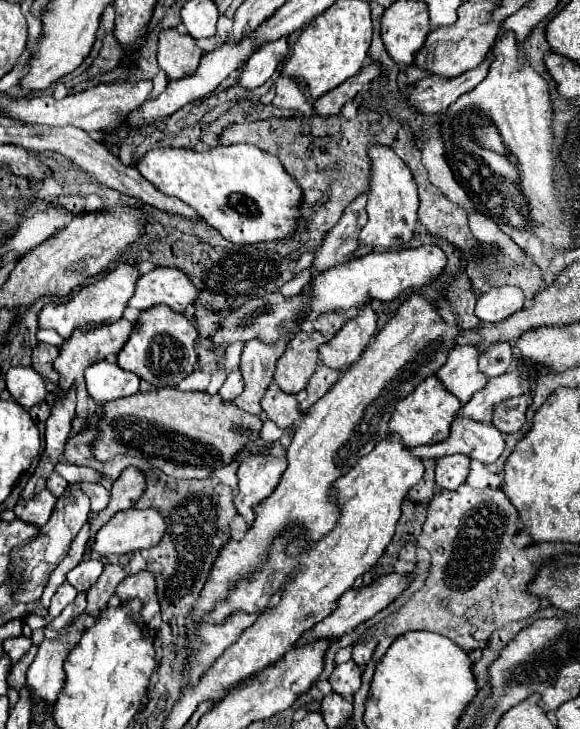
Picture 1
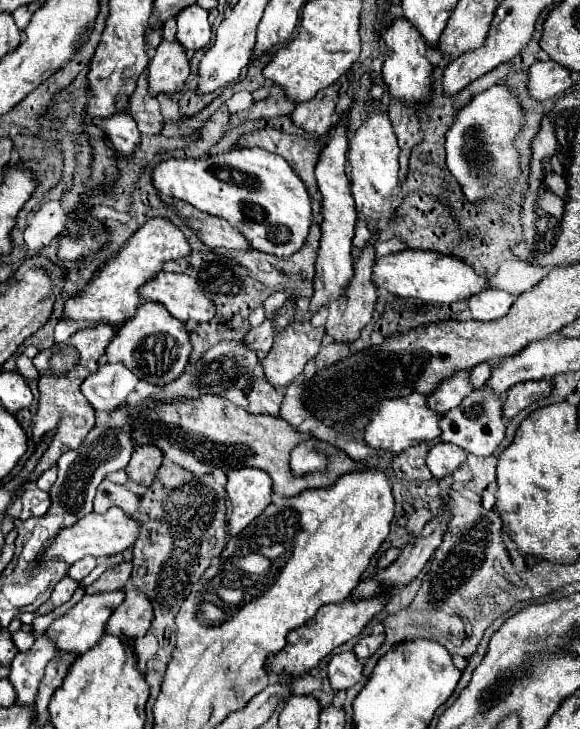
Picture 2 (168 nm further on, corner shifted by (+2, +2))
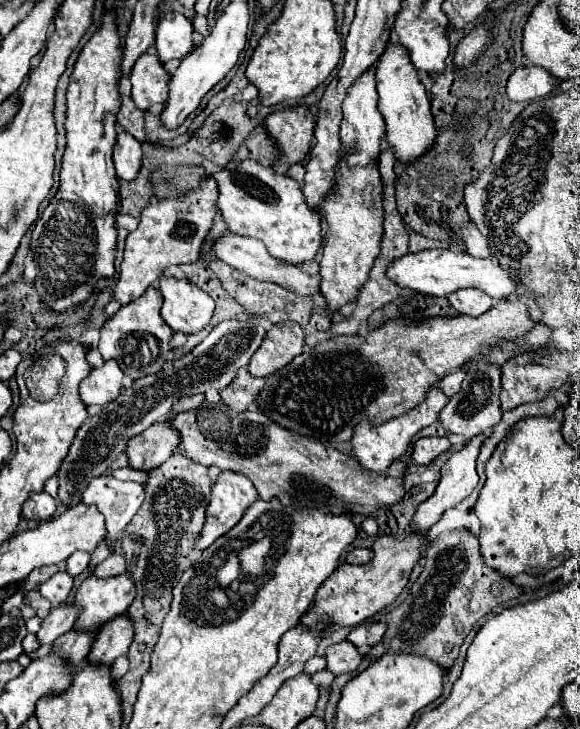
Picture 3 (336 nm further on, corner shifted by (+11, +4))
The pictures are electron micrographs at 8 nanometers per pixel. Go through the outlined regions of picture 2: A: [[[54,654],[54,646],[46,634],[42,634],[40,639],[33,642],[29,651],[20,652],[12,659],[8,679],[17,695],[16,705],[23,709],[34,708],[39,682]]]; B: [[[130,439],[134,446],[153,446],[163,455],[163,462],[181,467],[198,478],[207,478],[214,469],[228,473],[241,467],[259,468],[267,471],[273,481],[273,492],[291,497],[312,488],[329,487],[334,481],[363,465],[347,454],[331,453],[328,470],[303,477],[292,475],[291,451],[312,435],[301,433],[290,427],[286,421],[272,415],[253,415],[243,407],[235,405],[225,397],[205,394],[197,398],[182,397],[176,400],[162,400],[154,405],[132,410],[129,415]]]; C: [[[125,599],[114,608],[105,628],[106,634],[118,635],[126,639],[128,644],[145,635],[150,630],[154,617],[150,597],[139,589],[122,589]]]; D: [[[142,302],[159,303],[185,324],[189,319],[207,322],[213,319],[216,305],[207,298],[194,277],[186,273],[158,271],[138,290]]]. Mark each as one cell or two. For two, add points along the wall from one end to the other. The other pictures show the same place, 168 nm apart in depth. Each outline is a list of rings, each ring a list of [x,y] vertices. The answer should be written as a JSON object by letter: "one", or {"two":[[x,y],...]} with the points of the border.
{"A":"one","B":"one","C":"one","D":"one"}

